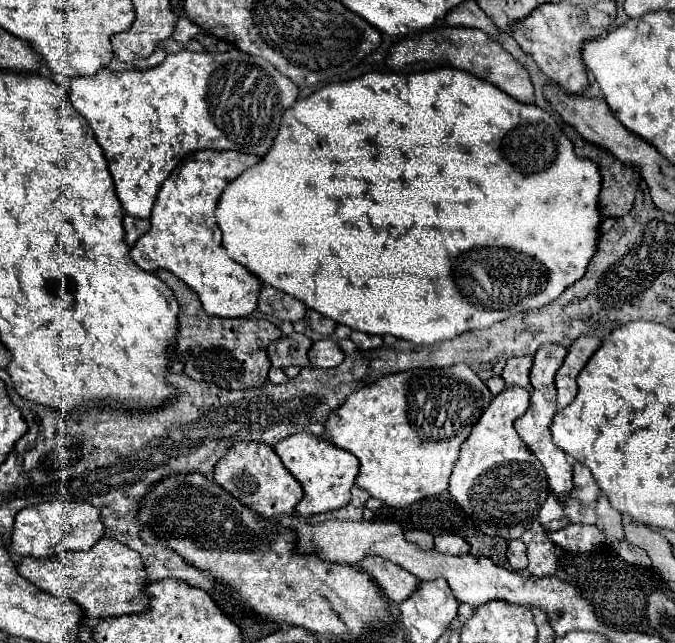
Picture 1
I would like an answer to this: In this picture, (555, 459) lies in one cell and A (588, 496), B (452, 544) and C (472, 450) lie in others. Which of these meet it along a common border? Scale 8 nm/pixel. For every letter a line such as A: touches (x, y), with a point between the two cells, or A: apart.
A: touches (572, 478)
B: apart
C: touches (528, 446)

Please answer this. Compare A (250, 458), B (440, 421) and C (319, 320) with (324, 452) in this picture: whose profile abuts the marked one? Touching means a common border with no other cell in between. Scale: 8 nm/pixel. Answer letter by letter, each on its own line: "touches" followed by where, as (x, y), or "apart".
A: touches (291, 476)
B: touches (349, 452)
C: apart

